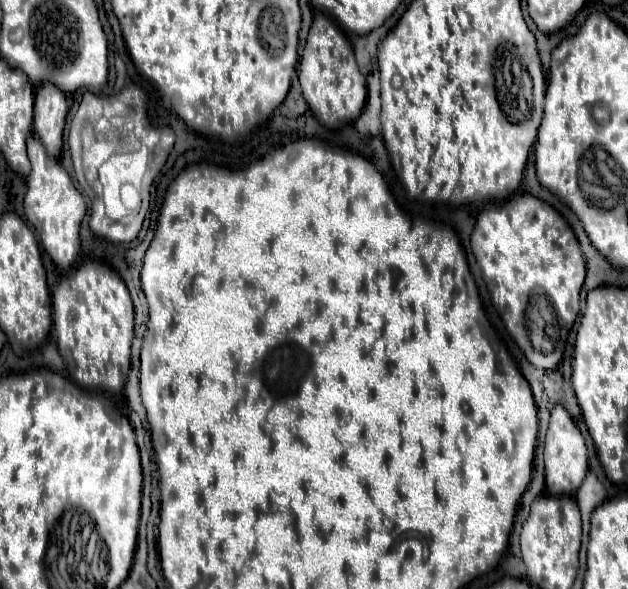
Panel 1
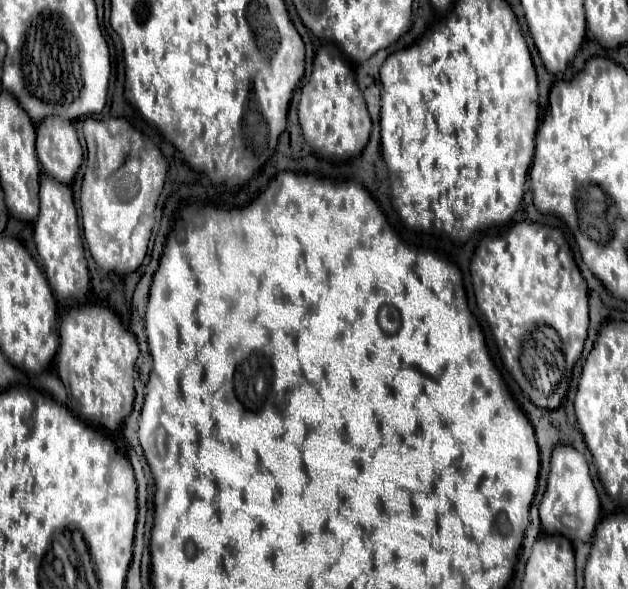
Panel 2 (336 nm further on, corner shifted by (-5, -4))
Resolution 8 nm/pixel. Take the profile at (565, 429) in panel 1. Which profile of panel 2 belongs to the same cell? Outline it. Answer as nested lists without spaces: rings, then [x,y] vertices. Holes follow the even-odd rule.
[[[557,444],[553,448],[547,490],[539,504],[539,516],[541,516],[541,526],[547,534],[561,532],[573,542],[575,540],[587,542],[595,530],[595,524],[599,518],[599,496],[593,486],[585,456],[577,452],[573,446]]]

